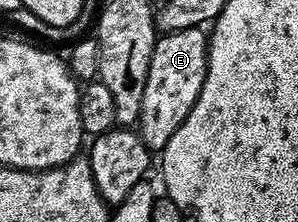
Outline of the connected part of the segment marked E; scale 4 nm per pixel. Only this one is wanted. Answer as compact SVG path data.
M203 27L165 32L157 39L150 58L150 74L146 74L146 90L142 92L142 110L138 121L138 135L150 150L162 150L174 130L190 114L208 69L208 37Z

